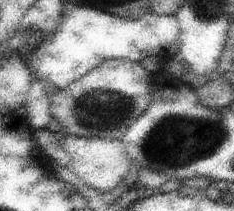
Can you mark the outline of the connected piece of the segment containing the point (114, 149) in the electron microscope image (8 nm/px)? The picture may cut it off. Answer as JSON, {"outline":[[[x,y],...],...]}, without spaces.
{"outline":[[[65,134],[62,146],[68,152],[69,158],[72,161],[71,168],[78,174],[78,177],[86,185],[92,187],[92,189],[98,189],[103,194],[106,191],[116,189],[121,183],[125,183],[124,179],[128,176],[130,167],[136,163],[128,155],[123,140],[88,139],[86,137]]]}

